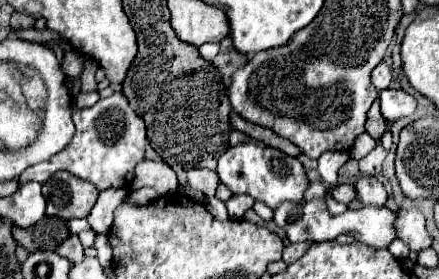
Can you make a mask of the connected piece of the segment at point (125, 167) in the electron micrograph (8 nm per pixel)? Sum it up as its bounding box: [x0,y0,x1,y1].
[19,92,147,192]

